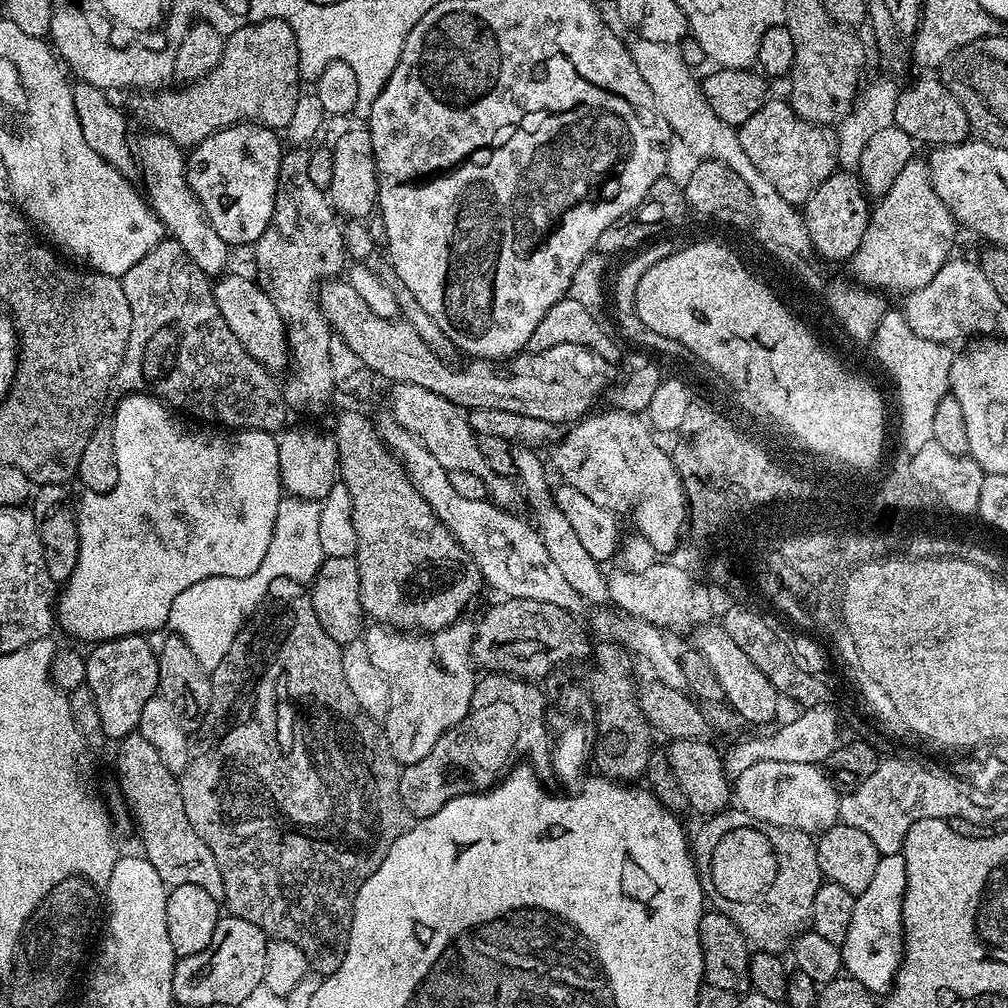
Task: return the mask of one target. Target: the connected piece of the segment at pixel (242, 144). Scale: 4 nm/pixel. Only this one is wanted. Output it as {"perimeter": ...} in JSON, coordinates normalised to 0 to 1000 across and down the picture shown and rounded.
{"perimeter":[[[243,121],[221,127],[204,137],[199,143],[194,144],[186,152],[187,184],[196,196],[204,216],[216,228],[216,236],[228,244],[234,242],[253,243],[257,234],[264,228],[268,221],[269,212],[272,210],[273,186],[276,184],[276,173],[280,148],[278,139],[271,128]]]}

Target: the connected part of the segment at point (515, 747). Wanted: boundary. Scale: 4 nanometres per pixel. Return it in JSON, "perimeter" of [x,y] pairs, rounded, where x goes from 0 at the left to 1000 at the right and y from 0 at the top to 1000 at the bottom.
{"perimeter":[[[499,667],[480,669],[472,676],[472,684],[466,692],[466,704],[458,716],[454,716],[435,736],[431,736],[431,744],[423,748],[423,752],[415,752],[415,756],[400,759],[397,767],[397,797],[400,805],[409,812],[420,812],[438,804],[442,796],[455,790],[471,790],[483,787],[492,781],[509,761],[517,757],[519,750],[524,750],[523,757],[533,767],[543,767],[548,761],[548,743],[546,741],[546,725],[544,707],[540,690],[531,678],[515,675],[512,671],[501,671]]]}

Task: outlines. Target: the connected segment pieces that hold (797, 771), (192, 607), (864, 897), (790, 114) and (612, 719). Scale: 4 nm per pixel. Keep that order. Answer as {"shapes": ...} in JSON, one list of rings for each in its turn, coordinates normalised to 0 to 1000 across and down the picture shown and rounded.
{"shapes":[[[[752,756],[728,776],[728,794],[740,808],[773,821],[813,827],[833,813],[833,791],[829,778],[811,759],[785,756]]],[[[289,491],[278,495],[268,543],[264,546],[264,554],[260,554],[252,569],[244,569],[244,573],[204,573],[200,577],[192,577],[192,581],[185,581],[185,585],[181,585],[177,593],[173,593],[166,622],[174,630],[181,632],[188,645],[192,645],[192,653],[196,653],[199,661],[209,665],[220,657],[235,628],[259,602],[257,599],[261,597],[266,582],[273,575],[278,575],[281,571],[303,571],[303,576],[306,577],[313,575],[323,555],[315,531],[316,513],[316,496],[302,496]]],[[[896,848],[874,849],[871,855],[871,863],[867,863],[867,871],[859,883],[855,883],[849,889],[847,899],[847,911],[843,911],[843,919],[839,923],[837,936],[833,938],[833,949],[837,955],[836,963],[846,968],[859,982],[863,982],[866,988],[876,990],[885,983],[889,975],[889,963],[897,949],[897,920],[895,919],[895,895],[899,883],[899,855]]],[[[764,97],[758,102],[756,109],[752,109],[752,113],[740,117],[740,121],[732,125],[732,141],[736,141],[736,149],[740,149],[744,161],[752,165],[756,177],[760,177],[760,181],[764,181],[764,185],[768,185],[768,188],[772,188],[772,192],[780,196],[780,200],[791,204],[801,202],[802,197],[812,188],[812,185],[815,185],[819,177],[831,170],[833,162],[833,136],[830,128],[815,123],[805,123],[803,119],[791,115],[781,98]]],[[[600,635],[588,642],[585,656],[587,661],[581,676],[581,684],[585,689],[591,710],[591,726],[587,749],[588,761],[591,760],[592,766],[598,773],[609,774],[612,777],[628,777],[634,775],[641,767],[642,756],[647,745],[645,739],[645,729],[647,724],[643,721],[643,716],[636,707],[634,689],[627,677],[627,657],[624,648],[616,643],[614,639],[607,635]]]]}

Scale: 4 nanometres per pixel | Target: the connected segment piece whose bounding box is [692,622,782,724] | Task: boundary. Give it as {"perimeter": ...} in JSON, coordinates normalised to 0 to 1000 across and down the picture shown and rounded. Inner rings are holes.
{"perimeter":[[[717,618],[697,619],[689,625],[687,632],[687,639],[691,643],[689,646],[703,659],[718,686],[717,693],[721,700],[731,707],[735,715],[743,714],[746,718],[764,717],[774,702],[776,691],[764,673],[760,673],[760,669],[756,669],[756,665],[752,665],[752,661],[748,661],[748,657],[744,657],[744,653],[740,653],[735,643],[724,634],[724,629],[720,629]]]}

